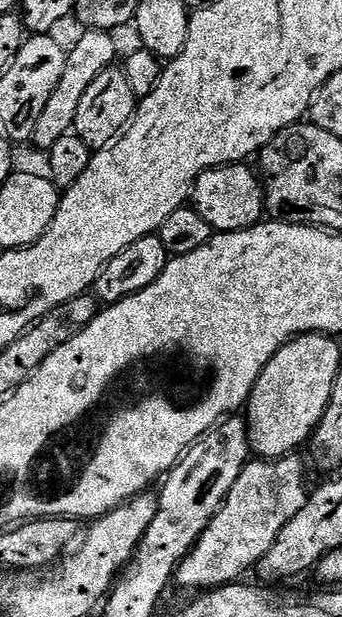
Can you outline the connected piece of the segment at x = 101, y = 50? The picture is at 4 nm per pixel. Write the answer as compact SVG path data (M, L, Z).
M84 30L82 34L83 36L69 47L65 73L61 73L61 81L57 81L57 89L53 89L53 97L49 97L45 110L42 111L37 121L37 129L33 129L31 143L39 146L40 152L50 151L53 145L57 145L57 141L61 141L61 137L72 134L77 117L77 105L81 105L81 97L85 97L85 89L89 89L89 85L97 81L97 73L101 73L116 62L117 56L110 33Z

